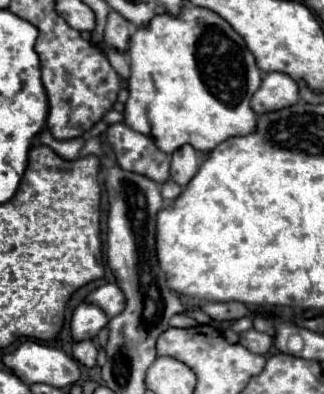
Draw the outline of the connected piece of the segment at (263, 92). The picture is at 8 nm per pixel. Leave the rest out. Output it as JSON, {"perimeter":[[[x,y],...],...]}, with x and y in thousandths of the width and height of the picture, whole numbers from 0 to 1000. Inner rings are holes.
{"perimeter":[[[836,183],[812,198],[799,228],[781,239],[775,274],[787,279],[787,289],[812,289],[892,274],[917,259],[923,259],[917,208],[867,183]]]}

